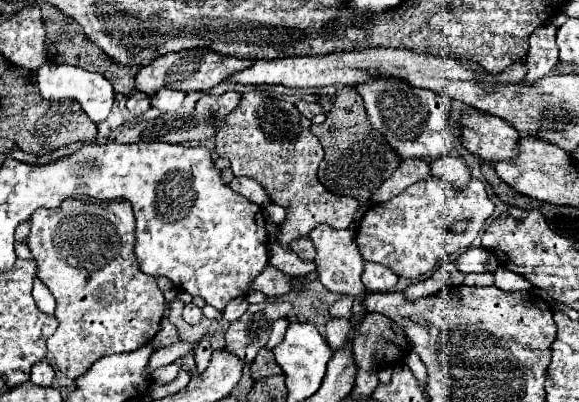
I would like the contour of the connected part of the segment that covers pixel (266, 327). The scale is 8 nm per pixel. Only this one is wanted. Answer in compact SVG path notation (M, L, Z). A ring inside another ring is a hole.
M263 302L263 304L251 304L247 312L233 320L227 336L225 336L225 348L233 354L237 354L245 362L253 362L257 352L267 344L267 334L277 318L287 318L291 312L291 302Z

